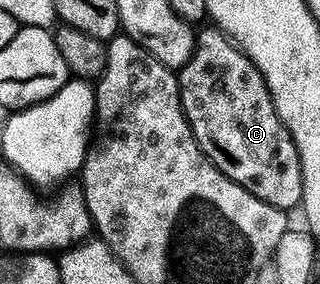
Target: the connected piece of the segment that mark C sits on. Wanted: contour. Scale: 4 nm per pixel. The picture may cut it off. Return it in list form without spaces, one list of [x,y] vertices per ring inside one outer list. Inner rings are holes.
[[[209,24],[201,29],[195,34],[193,55],[185,66],[176,71],[183,112],[199,148],[213,161],[215,168],[219,168],[219,172],[235,180],[235,184],[247,188],[247,192],[259,200],[286,212],[292,211],[292,206],[300,207],[303,176],[300,174],[299,152],[290,132],[276,114],[271,92],[259,68],[255,68],[252,60],[216,26]]]

